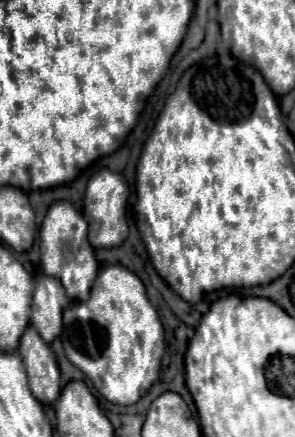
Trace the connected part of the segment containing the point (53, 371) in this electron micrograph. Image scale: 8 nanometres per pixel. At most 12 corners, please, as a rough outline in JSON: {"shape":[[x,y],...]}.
{"shape":[[29,325],[19,343],[29,387],[41,403],[61,393],[53,349]]}

